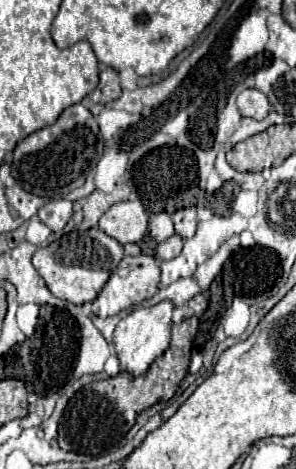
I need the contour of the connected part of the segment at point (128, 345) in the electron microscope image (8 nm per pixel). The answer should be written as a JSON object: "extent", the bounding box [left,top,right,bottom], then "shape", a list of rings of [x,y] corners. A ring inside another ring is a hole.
{"extent":[113,300,173,376],"shape":[[[163,300],[155,306],[149,308],[135,308],[131,314],[127,314],[115,328],[113,334],[113,342],[117,348],[117,356],[121,362],[121,370],[139,376],[145,374],[145,370],[151,366],[151,362],[155,358],[159,358],[167,348],[169,348],[169,340],[171,340],[171,314],[173,314],[173,302],[171,300]]]}

